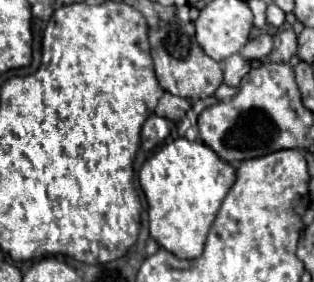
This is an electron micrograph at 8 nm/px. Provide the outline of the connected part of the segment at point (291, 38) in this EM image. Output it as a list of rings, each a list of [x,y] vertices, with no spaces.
[[[281,30],[273,36],[273,52],[269,54],[271,62],[289,62],[297,50],[297,34],[293,30]]]

